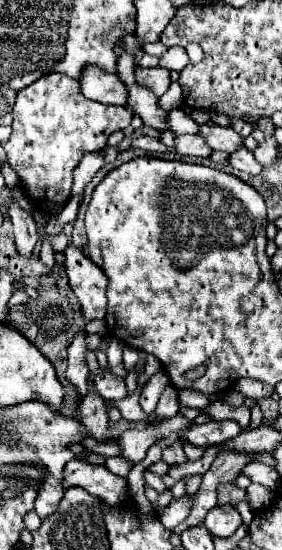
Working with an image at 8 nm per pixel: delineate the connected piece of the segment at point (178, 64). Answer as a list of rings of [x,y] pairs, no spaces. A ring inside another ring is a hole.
[[[172,46],[168,48],[168,52],[160,58],[160,66],[166,68],[166,70],[182,70],[186,64],[188,64],[188,54],[184,48],[178,48],[178,46]]]

